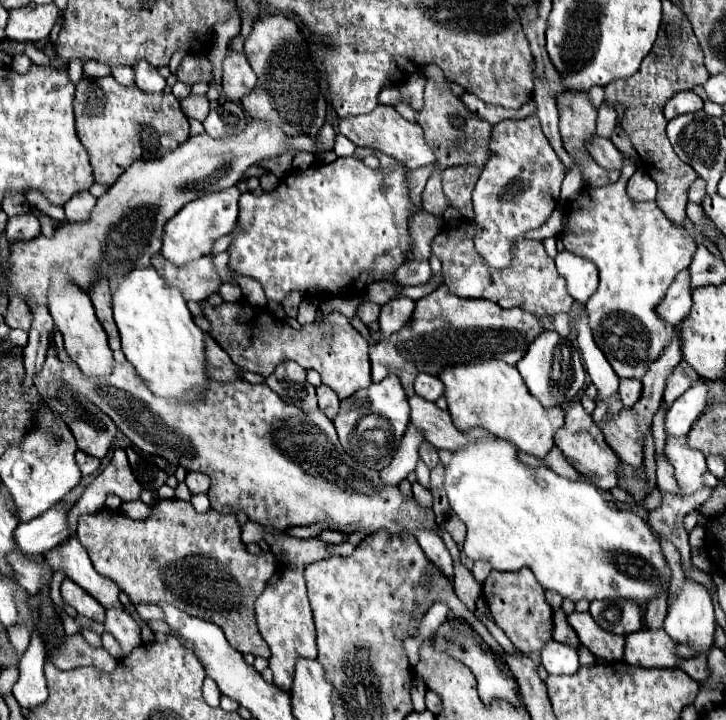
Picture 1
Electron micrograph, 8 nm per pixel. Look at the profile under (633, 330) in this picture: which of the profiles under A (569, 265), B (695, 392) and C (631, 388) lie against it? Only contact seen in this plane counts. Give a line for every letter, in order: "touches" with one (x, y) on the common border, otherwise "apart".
A: touches (592, 263)
B: apart
C: touches (631, 378)

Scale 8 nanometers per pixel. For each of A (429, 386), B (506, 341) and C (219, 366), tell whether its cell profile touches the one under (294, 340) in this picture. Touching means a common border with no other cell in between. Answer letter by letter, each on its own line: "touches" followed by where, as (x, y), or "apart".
A: apart
B: touches (370, 362)
C: touches (224, 349)

